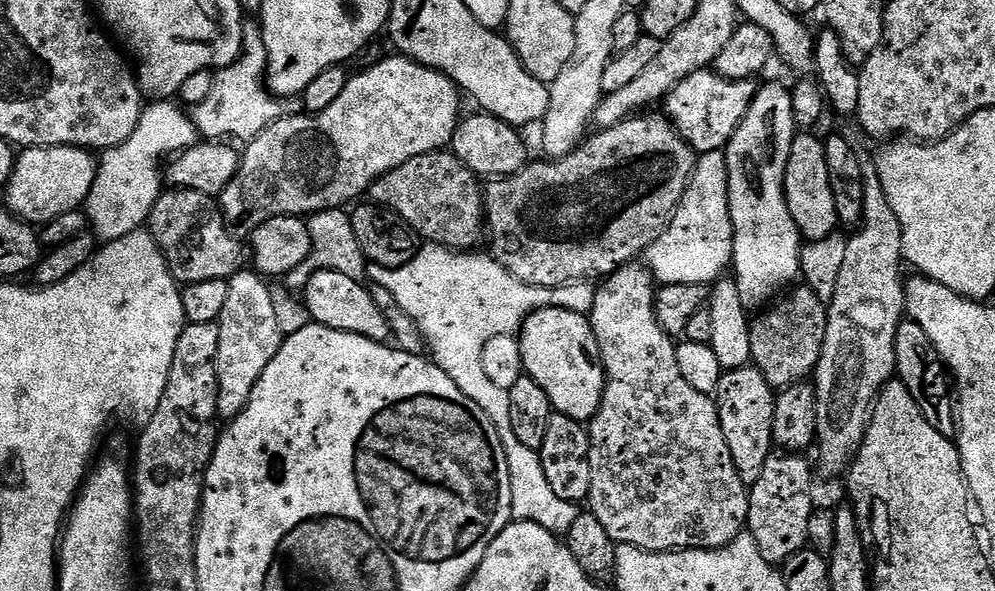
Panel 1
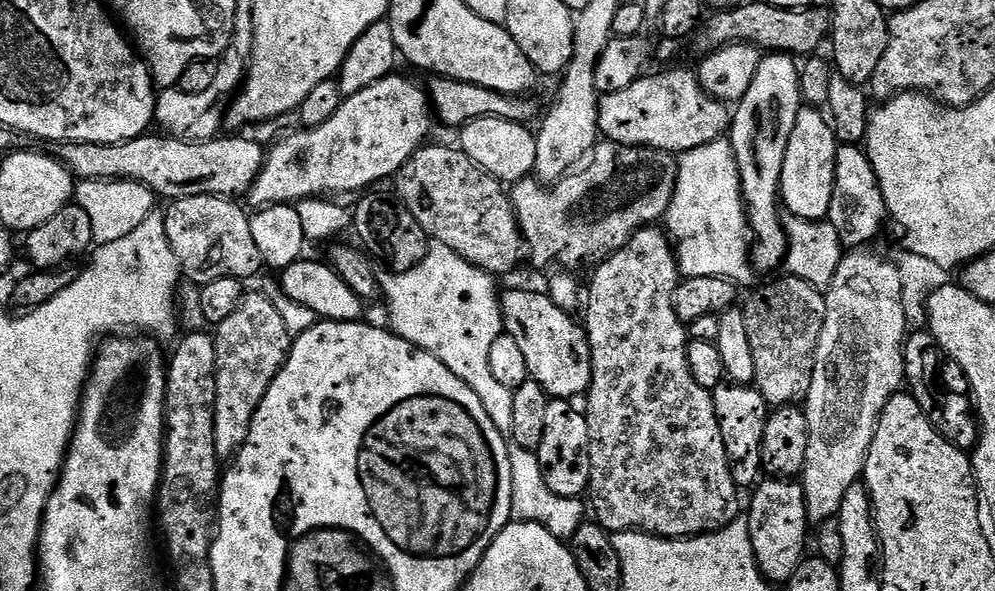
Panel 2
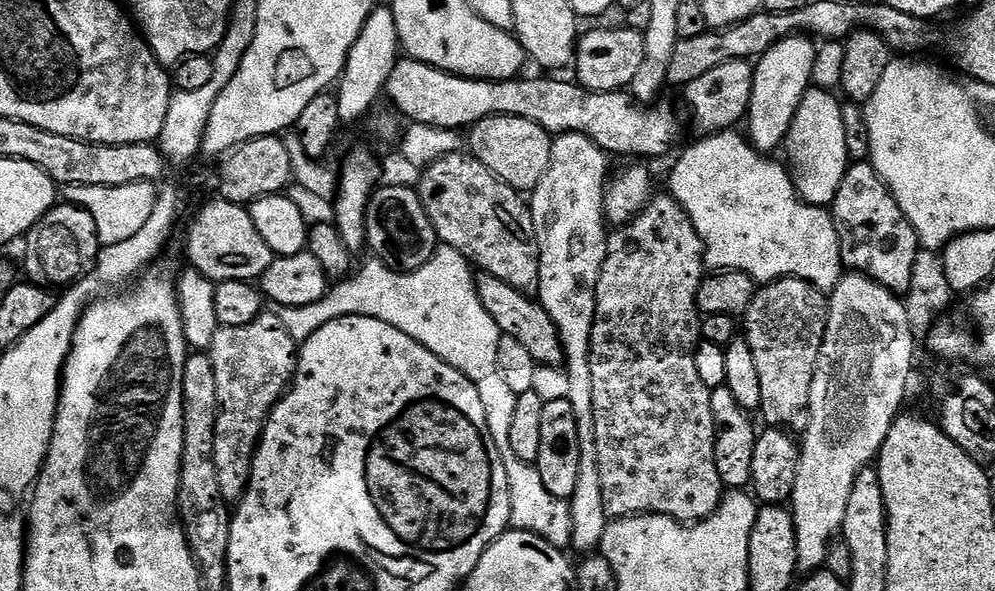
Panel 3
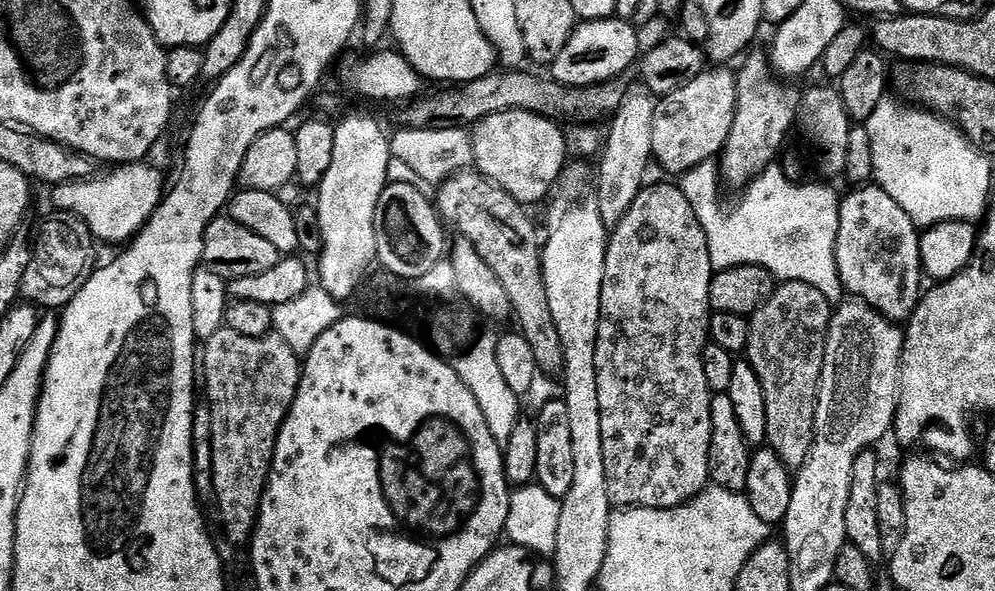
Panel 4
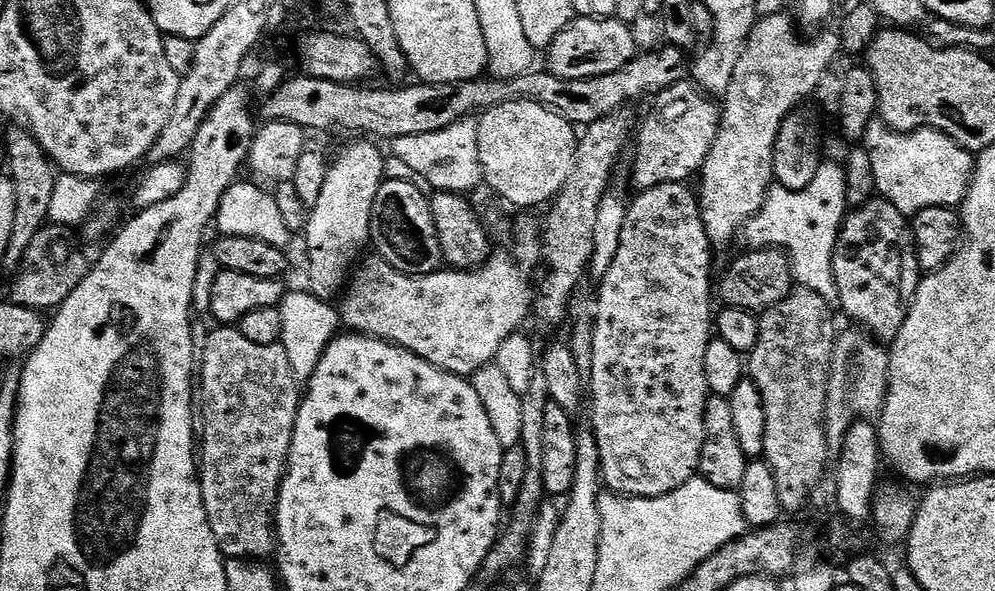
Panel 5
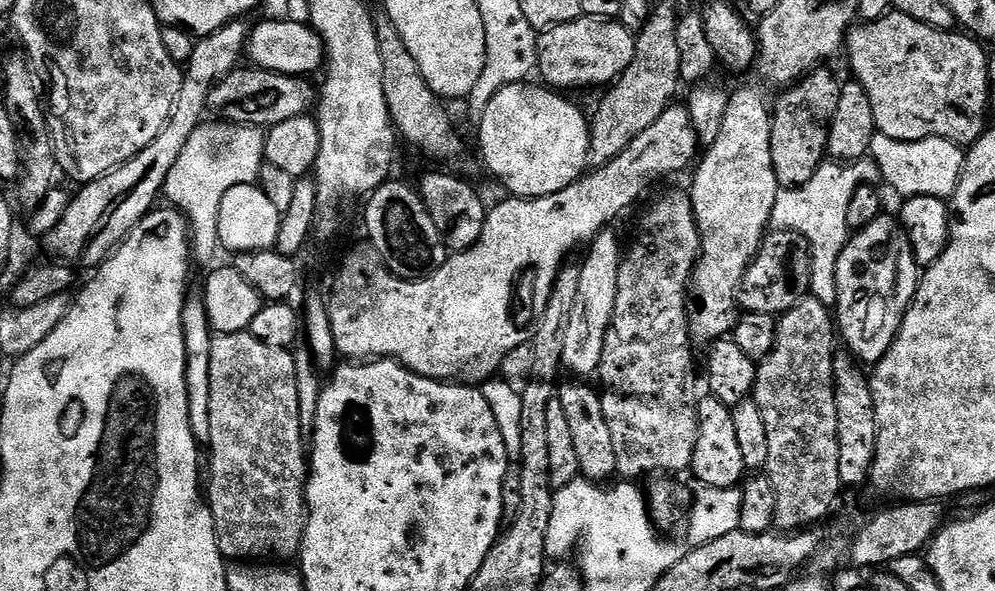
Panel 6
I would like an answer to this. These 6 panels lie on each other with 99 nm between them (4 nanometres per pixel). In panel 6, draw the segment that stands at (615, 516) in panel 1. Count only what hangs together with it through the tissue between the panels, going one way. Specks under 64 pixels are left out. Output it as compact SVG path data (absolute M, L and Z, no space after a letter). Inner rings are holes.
M687 191L668 192L661 200L656 200L644 212L640 225L636 228L636 237L632 245L627 245L620 261L618 270L618 296L614 306L614 314L610 326L606 330L606 342L602 346L602 358L598 369L600 376L600 401L602 402L602 414L606 416L606 426L610 428L610 438L614 441L614 458L616 459L617 473L625 481L639 481L639 476L647 477L649 474L680 474L687 473L692 467L694 458L694 446L698 442L698 418L696 417L696 404L688 397L688 387L692 384L692 347L694 341L690 335L690 307L688 308L688 296L690 300L690 285L692 272L700 260L700 235L692 209L692 197Z

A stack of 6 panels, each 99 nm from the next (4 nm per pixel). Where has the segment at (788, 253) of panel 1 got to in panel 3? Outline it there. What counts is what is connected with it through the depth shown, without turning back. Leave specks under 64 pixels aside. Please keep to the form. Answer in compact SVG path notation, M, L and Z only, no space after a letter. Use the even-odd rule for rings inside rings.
M797 34L778 42L755 61L754 86L746 117L746 136L757 152L772 154L775 148L779 149L783 145L790 130L790 122L794 122L794 114L812 84L816 50L817 45L807 35Z

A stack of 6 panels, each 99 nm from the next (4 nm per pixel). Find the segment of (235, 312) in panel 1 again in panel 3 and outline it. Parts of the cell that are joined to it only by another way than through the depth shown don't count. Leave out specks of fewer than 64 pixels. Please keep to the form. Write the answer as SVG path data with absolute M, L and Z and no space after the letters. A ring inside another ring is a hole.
M265 311L250 326L230 326L220 328L214 334L214 342L210 349L214 362L214 379L218 385L218 422L214 434L214 466L218 470L218 487L222 490L222 498L229 506L240 503L246 494L248 483L252 477L252 459L260 436L264 432L264 424L272 408L288 391L292 378L296 374L296 358L298 342L290 338L286 326L276 317L275 311Z

